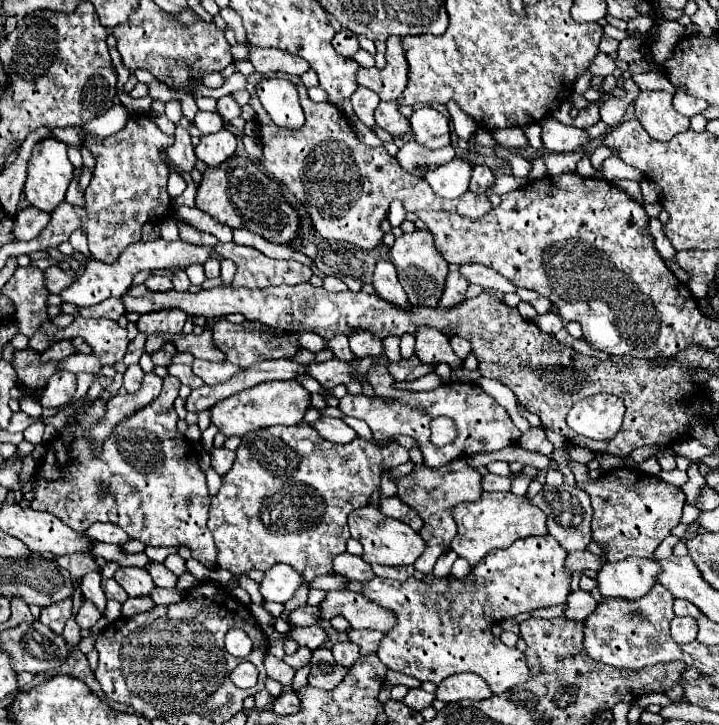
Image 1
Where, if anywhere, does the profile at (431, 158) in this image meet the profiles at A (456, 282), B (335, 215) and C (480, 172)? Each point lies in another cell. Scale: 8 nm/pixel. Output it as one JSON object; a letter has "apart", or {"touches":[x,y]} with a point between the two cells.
{"A":"apart","B":{"touches":[405,169]},"C":"apart"}

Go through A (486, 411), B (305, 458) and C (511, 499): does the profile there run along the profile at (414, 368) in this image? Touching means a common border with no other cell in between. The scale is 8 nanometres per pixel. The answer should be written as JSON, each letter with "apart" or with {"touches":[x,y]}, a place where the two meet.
{"A":{"touches":[387,371]},"B":"apart","C":"apart"}

